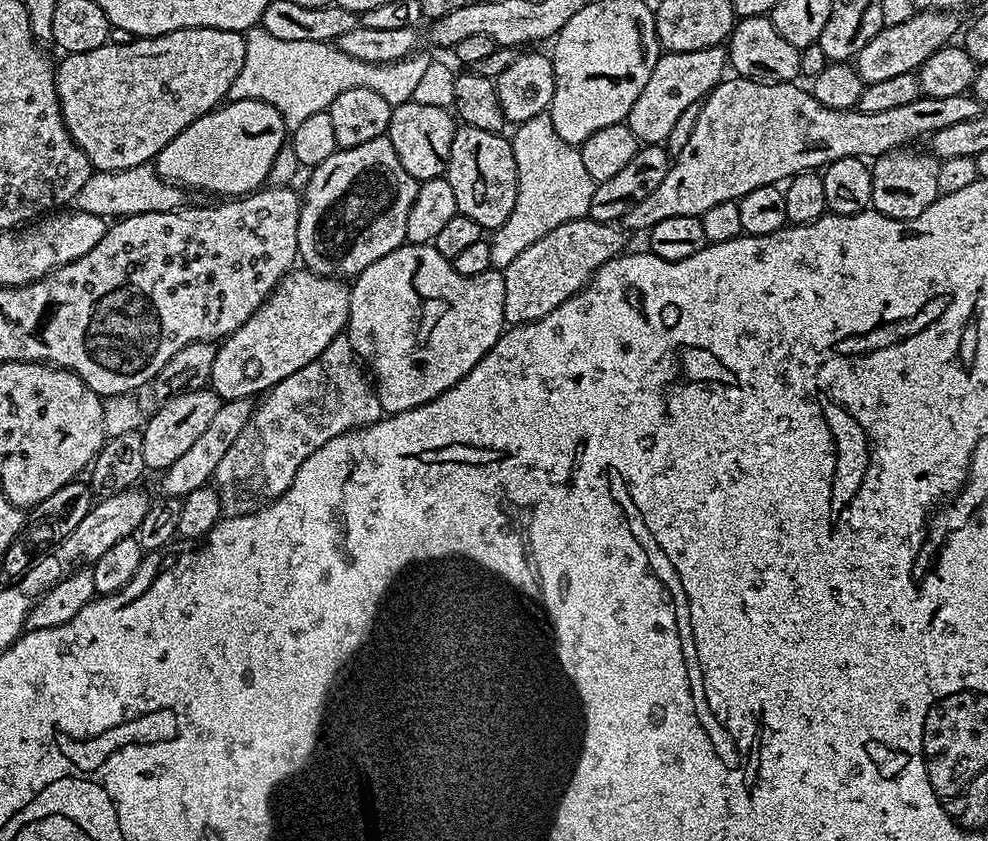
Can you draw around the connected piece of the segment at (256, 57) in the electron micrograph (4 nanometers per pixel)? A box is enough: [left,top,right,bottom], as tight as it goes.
[228,26,432,130]

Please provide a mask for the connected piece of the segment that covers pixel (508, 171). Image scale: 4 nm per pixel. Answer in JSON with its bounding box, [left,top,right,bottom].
[446,126,518,230]

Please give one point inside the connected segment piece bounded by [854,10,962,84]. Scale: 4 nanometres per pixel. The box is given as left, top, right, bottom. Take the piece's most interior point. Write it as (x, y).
(897, 49)

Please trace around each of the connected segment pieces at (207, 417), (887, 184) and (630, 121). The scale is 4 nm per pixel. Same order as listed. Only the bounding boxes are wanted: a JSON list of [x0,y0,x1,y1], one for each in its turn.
[[142,387,221,470],[872,146,941,220],[626,46,728,145]]

